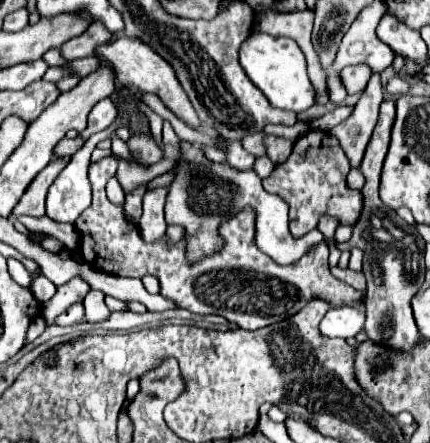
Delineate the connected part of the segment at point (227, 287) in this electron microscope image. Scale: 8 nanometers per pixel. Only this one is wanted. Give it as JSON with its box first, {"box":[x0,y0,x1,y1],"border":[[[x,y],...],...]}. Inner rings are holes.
{"box":[75,156,365,330],"border":[[[107,156],[89,166],[89,182],[93,188],[93,202],[81,212],[75,226],[81,232],[81,256],[97,270],[121,277],[142,278],[153,274],[161,284],[161,296],[175,302],[177,308],[187,308],[195,314],[219,314],[229,322],[257,330],[267,324],[281,322],[297,314],[313,298],[325,298],[331,308],[363,308],[365,292],[339,282],[329,272],[329,246],[317,244],[299,262],[279,266],[267,254],[259,252],[253,242],[253,210],[245,208],[235,218],[221,226],[225,248],[199,264],[189,264],[185,258],[185,244],[179,240],[175,246],[165,244],[165,236],[155,244],[145,244],[137,226],[131,224],[121,206],[115,206],[105,196],[105,184],[115,176],[117,160]],[[103,258],[103,260],[97,260]]]}

